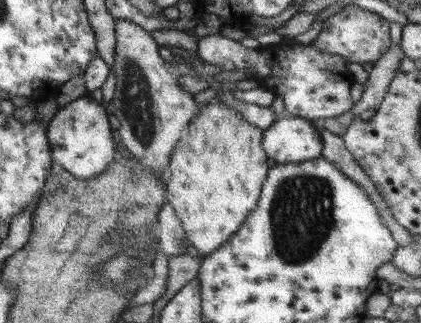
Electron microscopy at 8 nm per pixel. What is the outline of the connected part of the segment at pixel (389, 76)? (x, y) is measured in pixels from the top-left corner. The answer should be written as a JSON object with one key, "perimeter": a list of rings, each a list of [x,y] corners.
{"perimeter":[[[392,44],[390,48],[374,64],[368,66],[368,80],[364,84],[361,100],[349,110],[353,120],[361,119],[360,114],[367,109],[376,109],[388,92],[391,80],[397,75],[401,60],[405,54],[400,44]]]}

